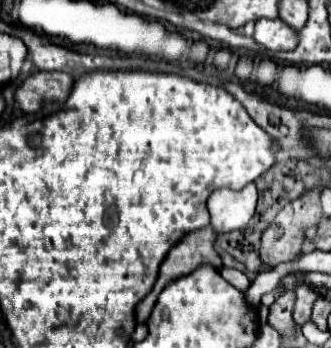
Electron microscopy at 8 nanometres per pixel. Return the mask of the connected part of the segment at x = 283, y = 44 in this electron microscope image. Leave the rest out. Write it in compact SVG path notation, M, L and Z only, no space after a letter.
M259 18L259 22L255 24L253 38L271 52L295 50L297 42L299 42L297 32L293 28L289 28L289 24L281 22L279 18L275 18L275 20Z

